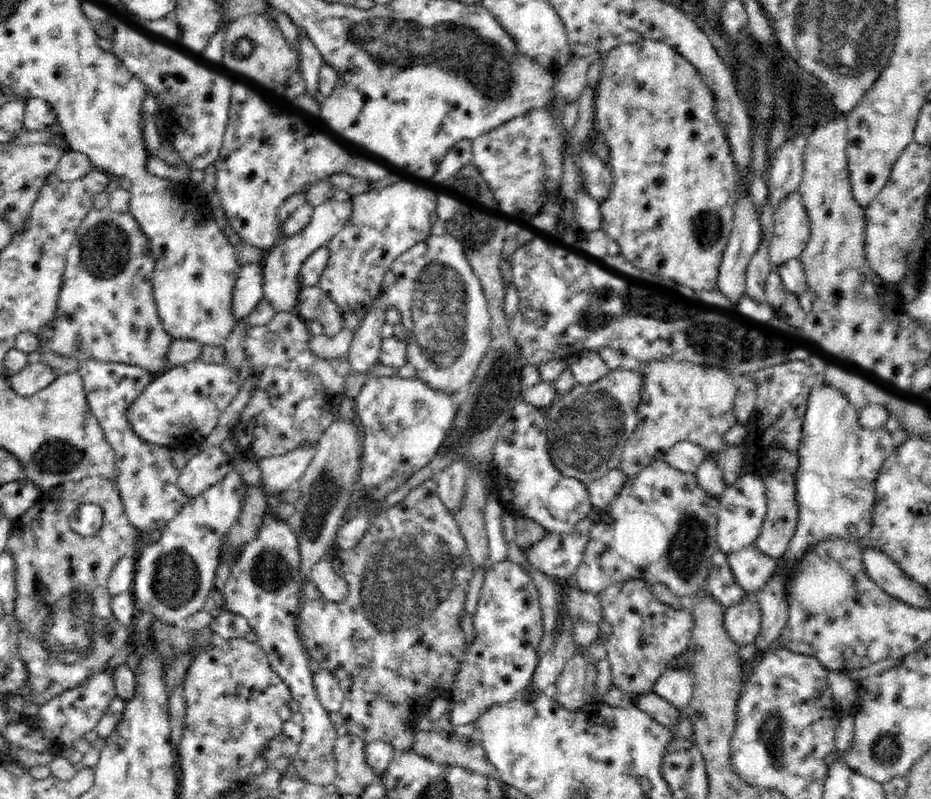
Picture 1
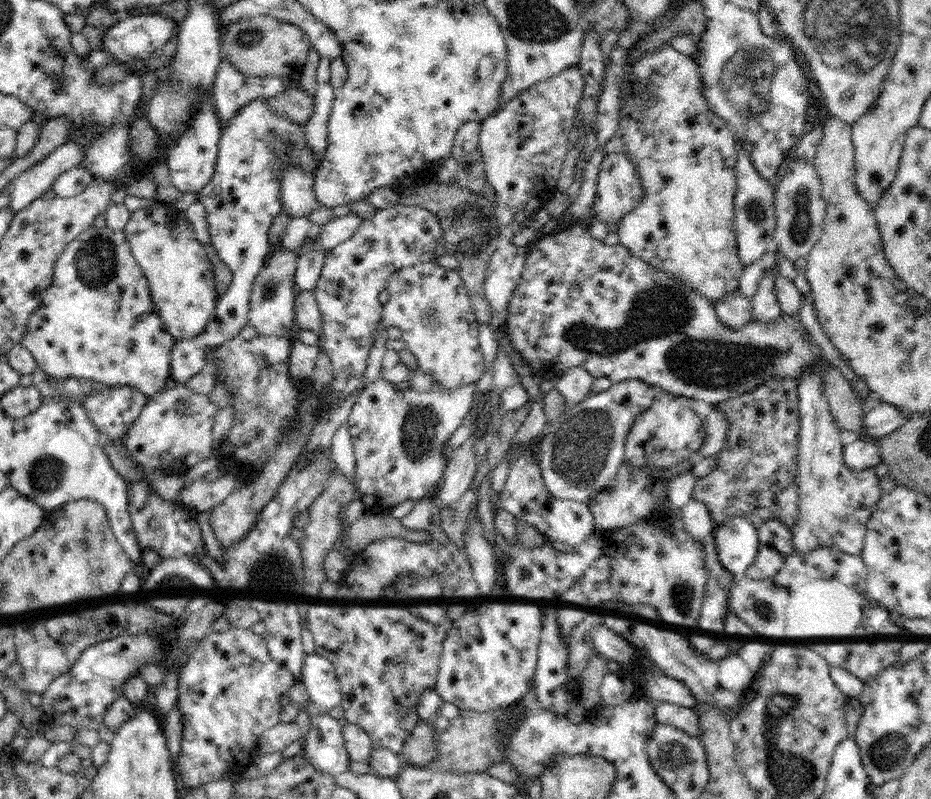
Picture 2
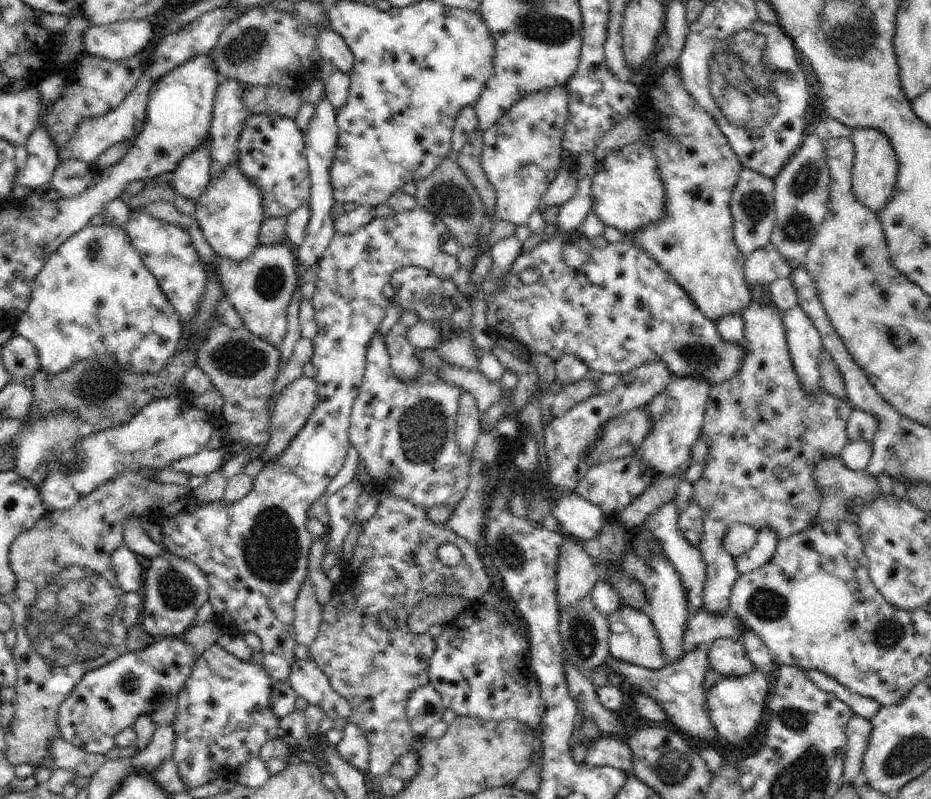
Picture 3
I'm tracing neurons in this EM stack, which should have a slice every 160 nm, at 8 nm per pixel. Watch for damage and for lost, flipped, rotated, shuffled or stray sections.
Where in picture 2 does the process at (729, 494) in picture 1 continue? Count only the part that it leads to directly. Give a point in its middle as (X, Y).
(736, 541)

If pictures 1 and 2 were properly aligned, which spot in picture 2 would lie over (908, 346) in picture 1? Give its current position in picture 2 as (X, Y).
(916, 337)

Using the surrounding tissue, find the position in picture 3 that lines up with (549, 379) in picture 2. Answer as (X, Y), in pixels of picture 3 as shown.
(549, 372)

